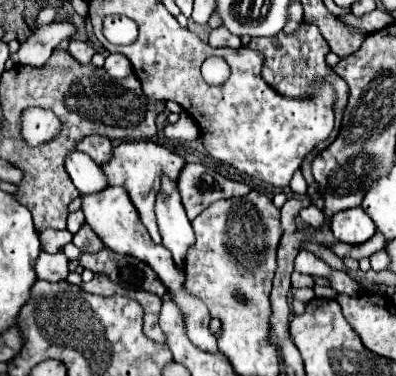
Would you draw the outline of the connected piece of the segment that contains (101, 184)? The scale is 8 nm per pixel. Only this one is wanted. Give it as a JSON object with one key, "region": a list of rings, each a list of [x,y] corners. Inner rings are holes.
{"region":[[[74,149],[66,157],[66,171],[80,193],[98,193],[108,187],[106,177],[98,163],[94,163],[86,153]]]}

